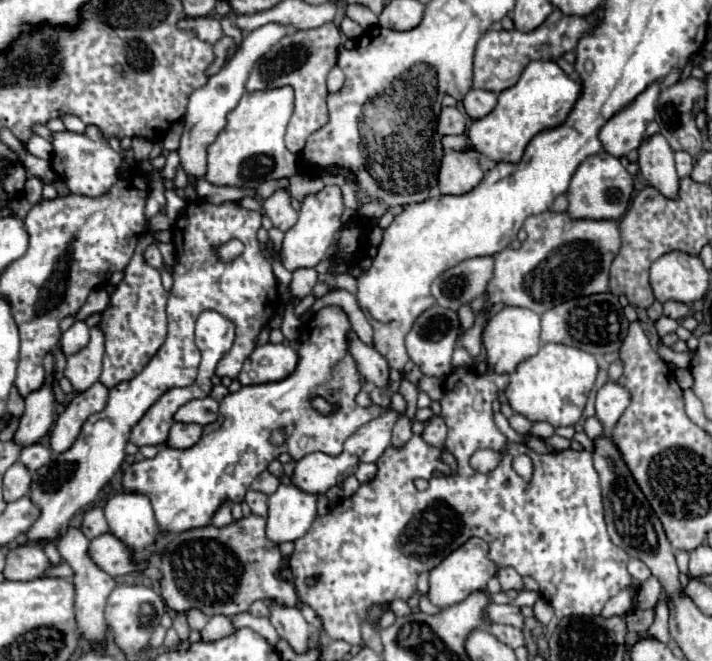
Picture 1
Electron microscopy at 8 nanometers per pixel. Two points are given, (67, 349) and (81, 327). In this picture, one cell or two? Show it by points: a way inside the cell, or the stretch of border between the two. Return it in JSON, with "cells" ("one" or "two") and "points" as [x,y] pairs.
{"cells":"one","points":[[69,347]]}

